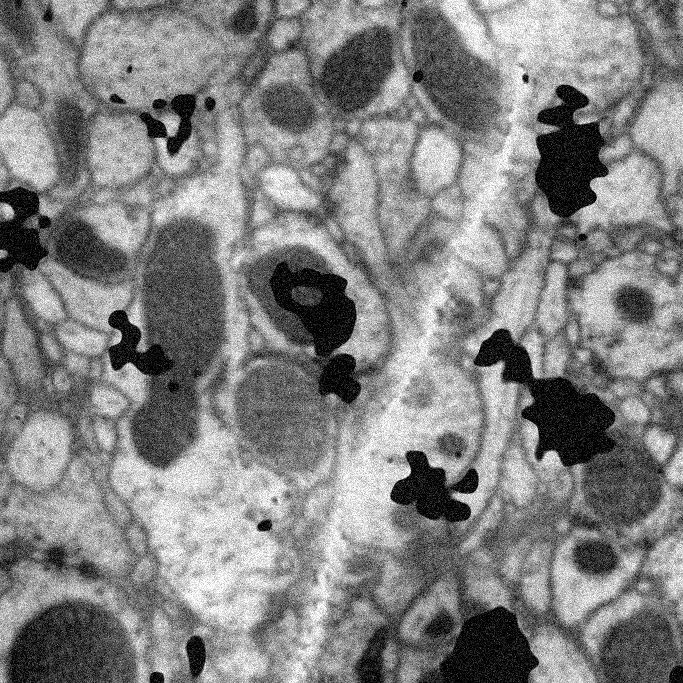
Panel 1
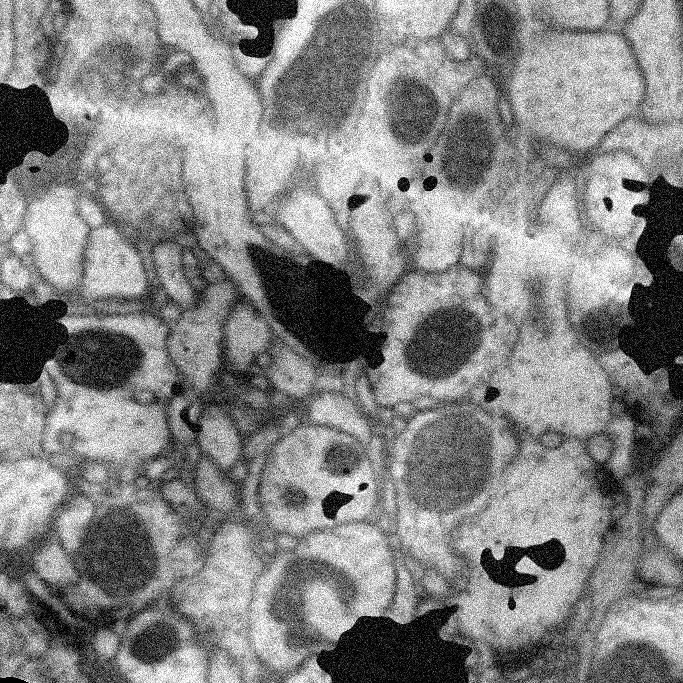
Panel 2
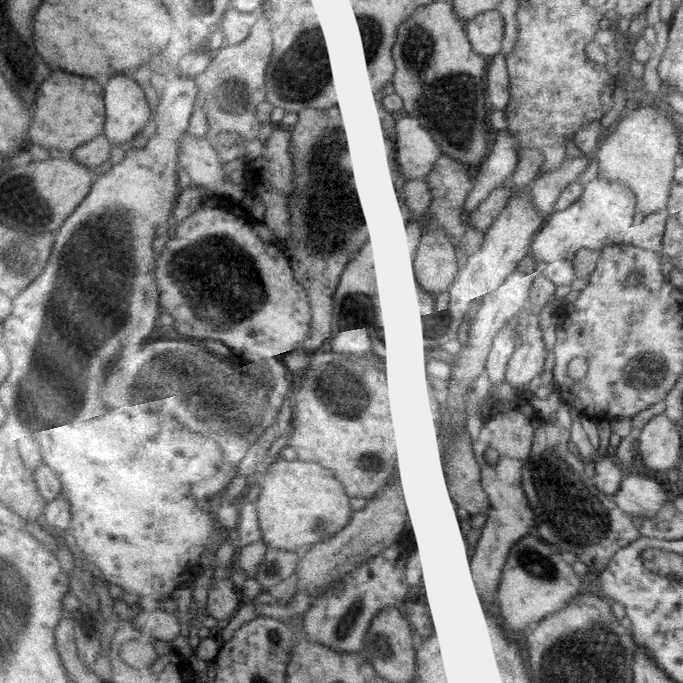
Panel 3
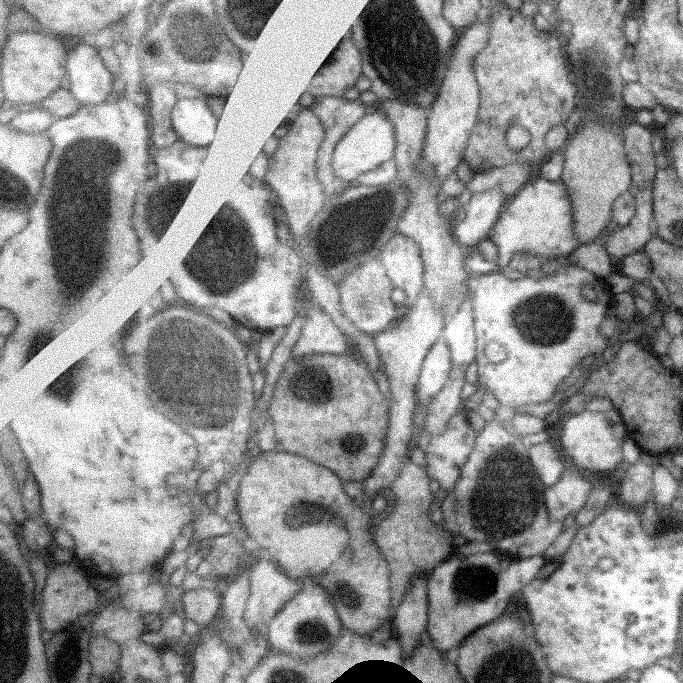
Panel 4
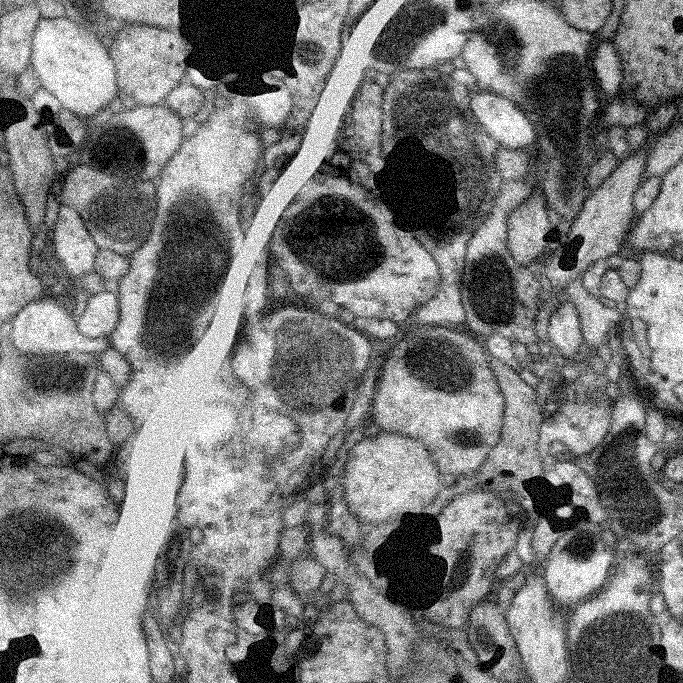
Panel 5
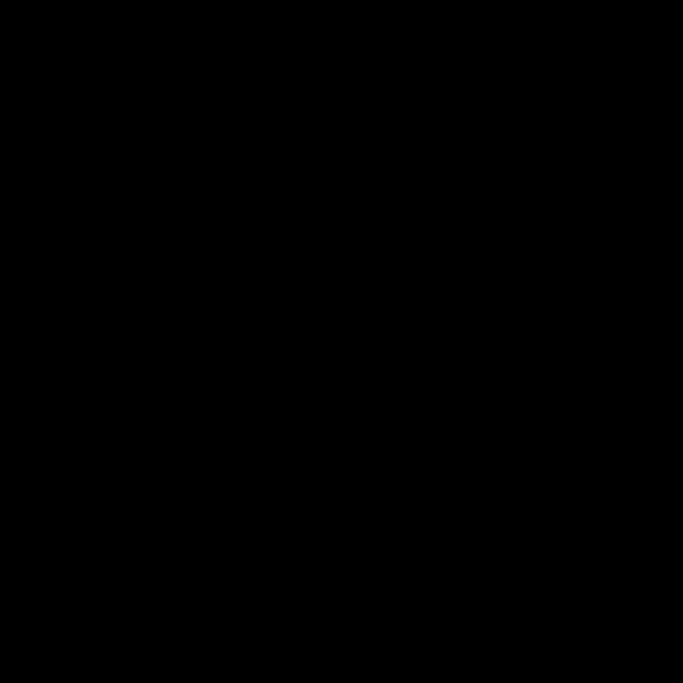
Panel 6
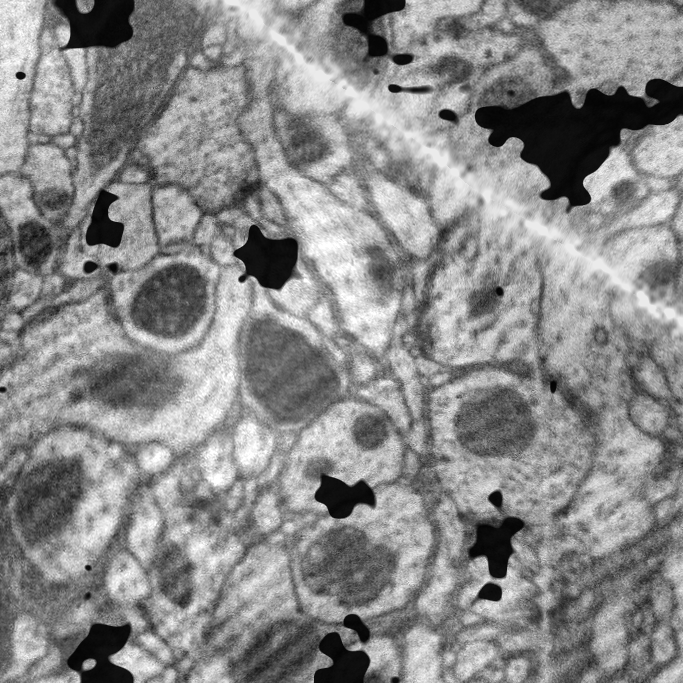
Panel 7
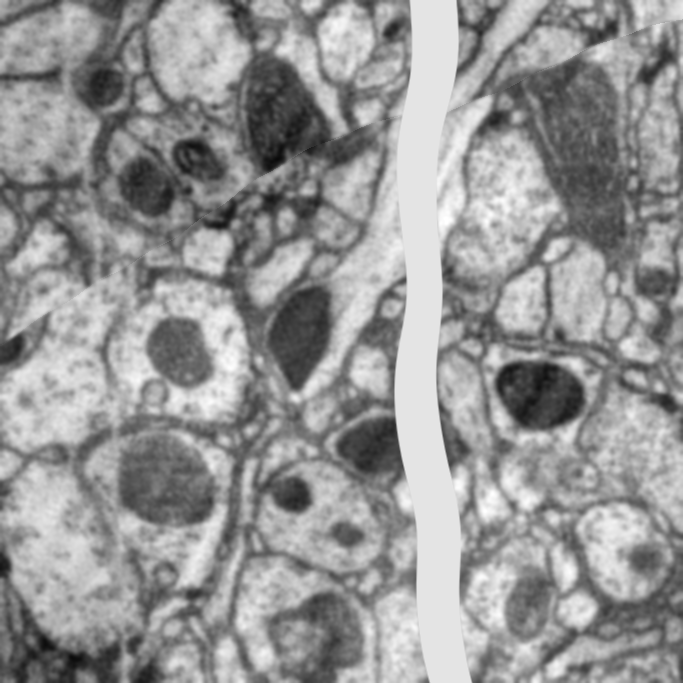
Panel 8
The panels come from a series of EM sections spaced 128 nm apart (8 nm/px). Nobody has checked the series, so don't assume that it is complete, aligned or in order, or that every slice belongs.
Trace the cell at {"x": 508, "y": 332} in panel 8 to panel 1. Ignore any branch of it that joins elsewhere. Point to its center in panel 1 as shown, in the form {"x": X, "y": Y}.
{"x": 627, "y": 193}

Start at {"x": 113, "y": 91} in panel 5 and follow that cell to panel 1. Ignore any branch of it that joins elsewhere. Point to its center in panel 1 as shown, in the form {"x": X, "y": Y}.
{"x": 21, "y": 136}

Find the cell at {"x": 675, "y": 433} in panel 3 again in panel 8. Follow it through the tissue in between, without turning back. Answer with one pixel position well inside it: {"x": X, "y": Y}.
{"x": 627, "y": 559}

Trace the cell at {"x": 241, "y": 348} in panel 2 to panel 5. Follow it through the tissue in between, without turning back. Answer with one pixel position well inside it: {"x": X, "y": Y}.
{"x": 529, "y": 233}

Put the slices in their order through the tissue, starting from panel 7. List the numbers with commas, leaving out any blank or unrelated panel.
7, 8, 2, 4, 1, 3, 5

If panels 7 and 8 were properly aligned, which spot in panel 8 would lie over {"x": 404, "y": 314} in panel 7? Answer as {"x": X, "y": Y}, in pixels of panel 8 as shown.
{"x": 271, "y": 374}

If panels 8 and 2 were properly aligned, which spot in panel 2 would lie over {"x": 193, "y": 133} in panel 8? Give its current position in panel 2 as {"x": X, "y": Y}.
{"x": 419, "y": 81}

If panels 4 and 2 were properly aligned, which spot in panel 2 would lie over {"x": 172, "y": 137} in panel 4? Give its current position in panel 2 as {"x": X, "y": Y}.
{"x": 465, "y": 261}

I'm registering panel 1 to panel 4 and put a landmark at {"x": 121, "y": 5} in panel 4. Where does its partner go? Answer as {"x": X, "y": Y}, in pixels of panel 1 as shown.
{"x": 203, "y": 81}

